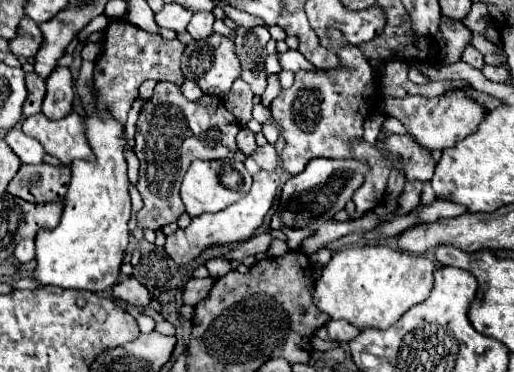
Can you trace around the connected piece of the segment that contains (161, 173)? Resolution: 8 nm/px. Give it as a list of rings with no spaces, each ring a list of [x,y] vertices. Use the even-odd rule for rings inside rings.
[[[158,82],[154,88],[152,98],[144,104],[140,118],[138,118],[138,132],[134,136],[136,146],[134,154],[140,160],[140,178],[138,178],[138,192],[142,194],[144,206],[136,214],[138,218],[138,228],[132,232],[138,240],[142,240],[142,228],[152,228],[158,230],[170,222],[176,222],[180,214],[184,214],[184,204],[180,200],[180,182],[182,176],[186,174],[188,166],[192,160],[222,160],[222,158],[232,158],[236,148],[236,134],[240,130],[240,122],[222,106],[222,98],[214,98],[208,94],[202,94],[198,100],[188,100],[178,86],[172,82]]]

